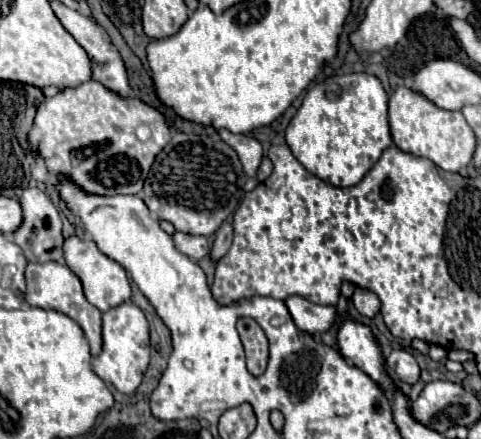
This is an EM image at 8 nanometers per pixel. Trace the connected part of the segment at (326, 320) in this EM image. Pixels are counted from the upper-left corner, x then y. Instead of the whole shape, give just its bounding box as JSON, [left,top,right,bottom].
[285,295,337,333]

